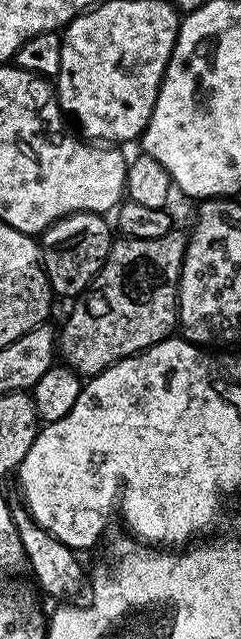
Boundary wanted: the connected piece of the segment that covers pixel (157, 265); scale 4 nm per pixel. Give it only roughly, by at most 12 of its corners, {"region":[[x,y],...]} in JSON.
{"region":[[184,234],[118,238],[59,331],[82,377],[174,334]]}

